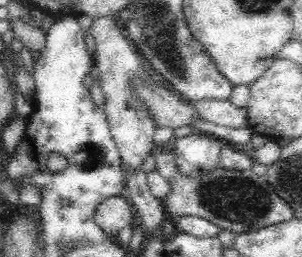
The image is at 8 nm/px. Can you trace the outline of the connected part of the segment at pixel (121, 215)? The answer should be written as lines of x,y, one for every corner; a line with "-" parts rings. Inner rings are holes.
118,195
102,201
94,215
98,227
102,227
102,231
112,239
116,239
116,235
132,223
132,217
134,217
132,205

